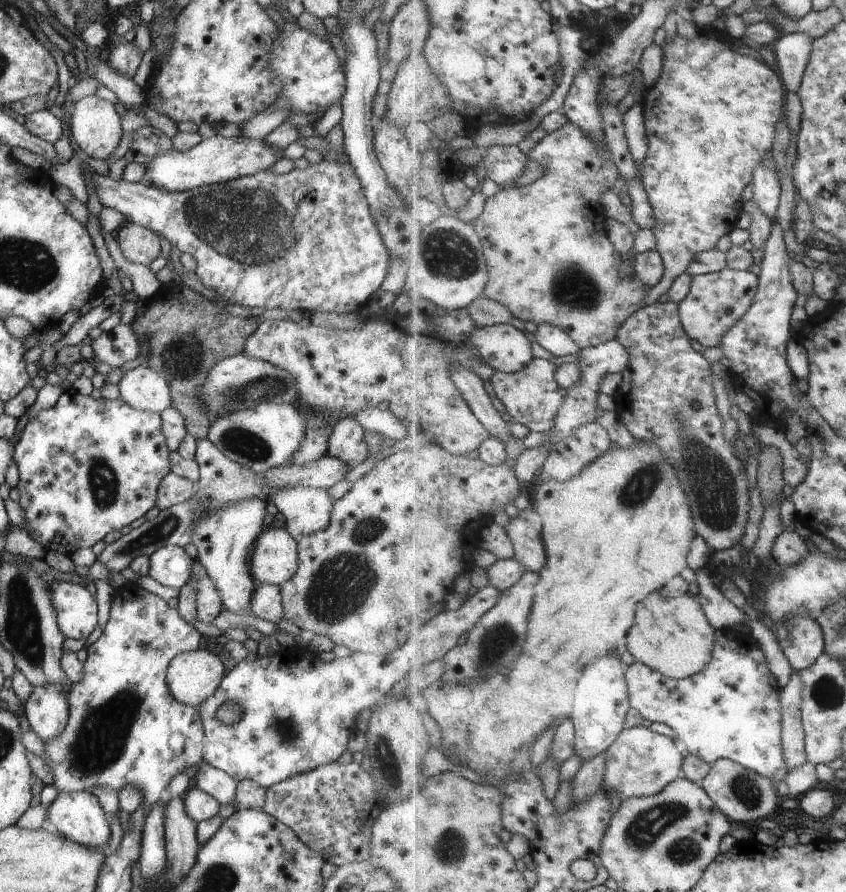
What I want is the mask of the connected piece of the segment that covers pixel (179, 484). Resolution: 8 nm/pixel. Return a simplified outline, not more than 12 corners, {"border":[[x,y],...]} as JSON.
{"border":[[169,471],[160,478],[159,511],[186,501],[196,487]]}

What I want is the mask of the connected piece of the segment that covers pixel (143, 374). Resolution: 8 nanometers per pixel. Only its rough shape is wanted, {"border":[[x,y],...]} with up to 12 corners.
{"border":[[141,364],[121,375],[132,409],[160,413],[172,401],[166,380]]}

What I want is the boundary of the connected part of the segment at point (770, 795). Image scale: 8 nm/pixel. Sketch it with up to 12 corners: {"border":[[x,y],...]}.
{"border":[[734,760],[701,786],[733,822],[777,810],[771,779]]}

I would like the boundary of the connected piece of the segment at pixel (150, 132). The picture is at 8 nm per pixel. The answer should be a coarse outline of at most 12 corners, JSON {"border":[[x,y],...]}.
{"border":[[147,126],[133,132],[124,154],[145,165],[173,148],[161,130]]}

